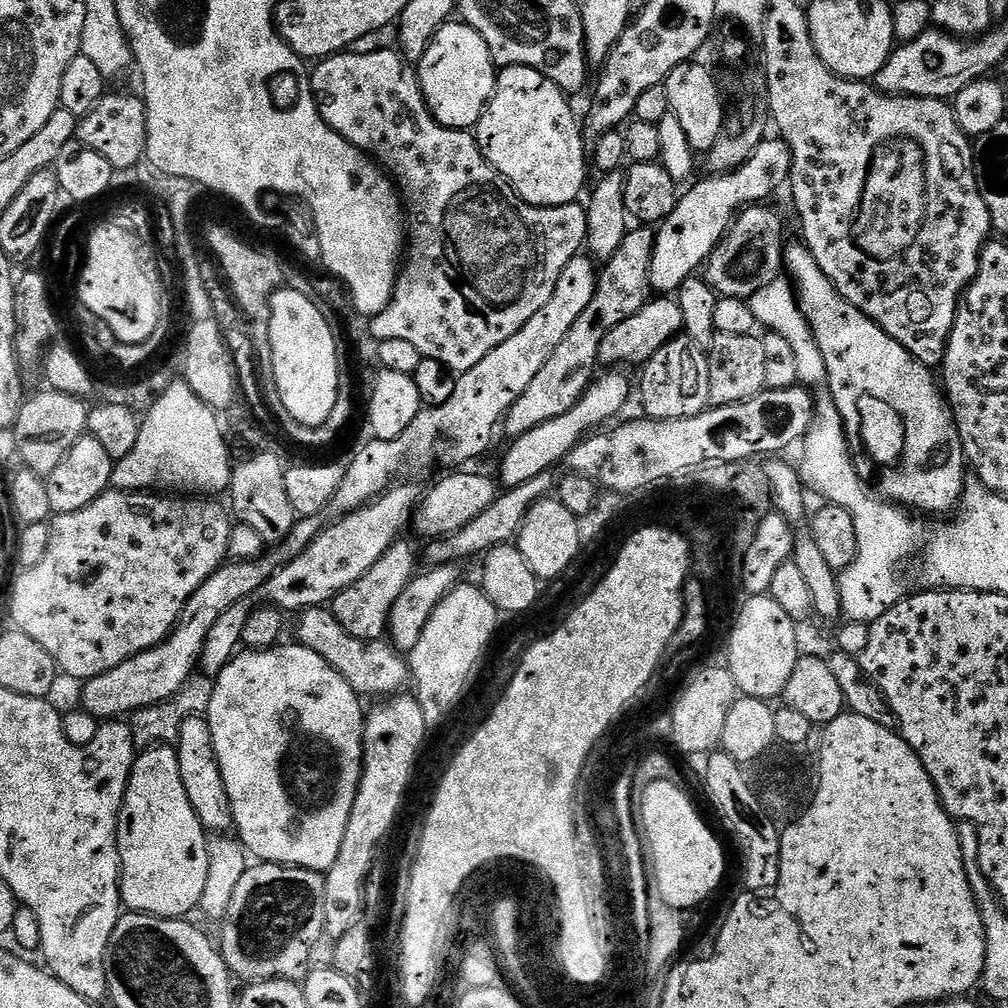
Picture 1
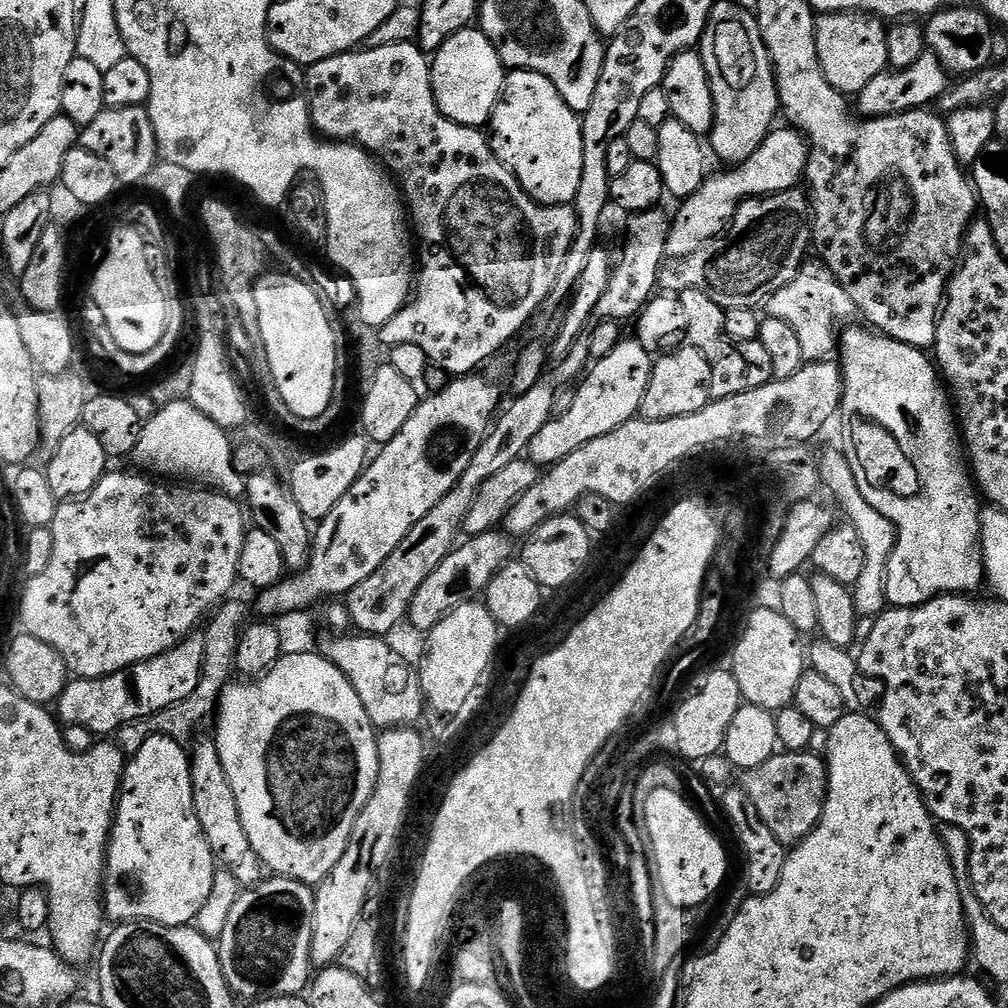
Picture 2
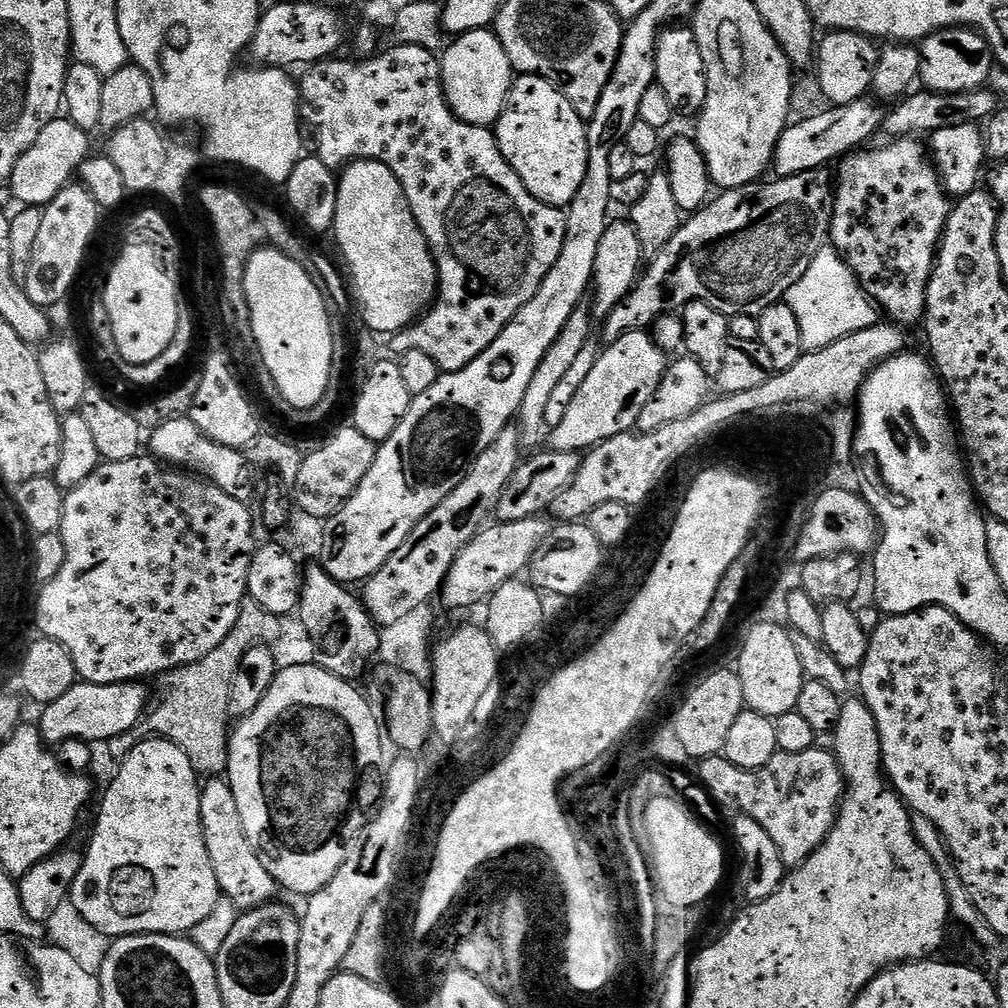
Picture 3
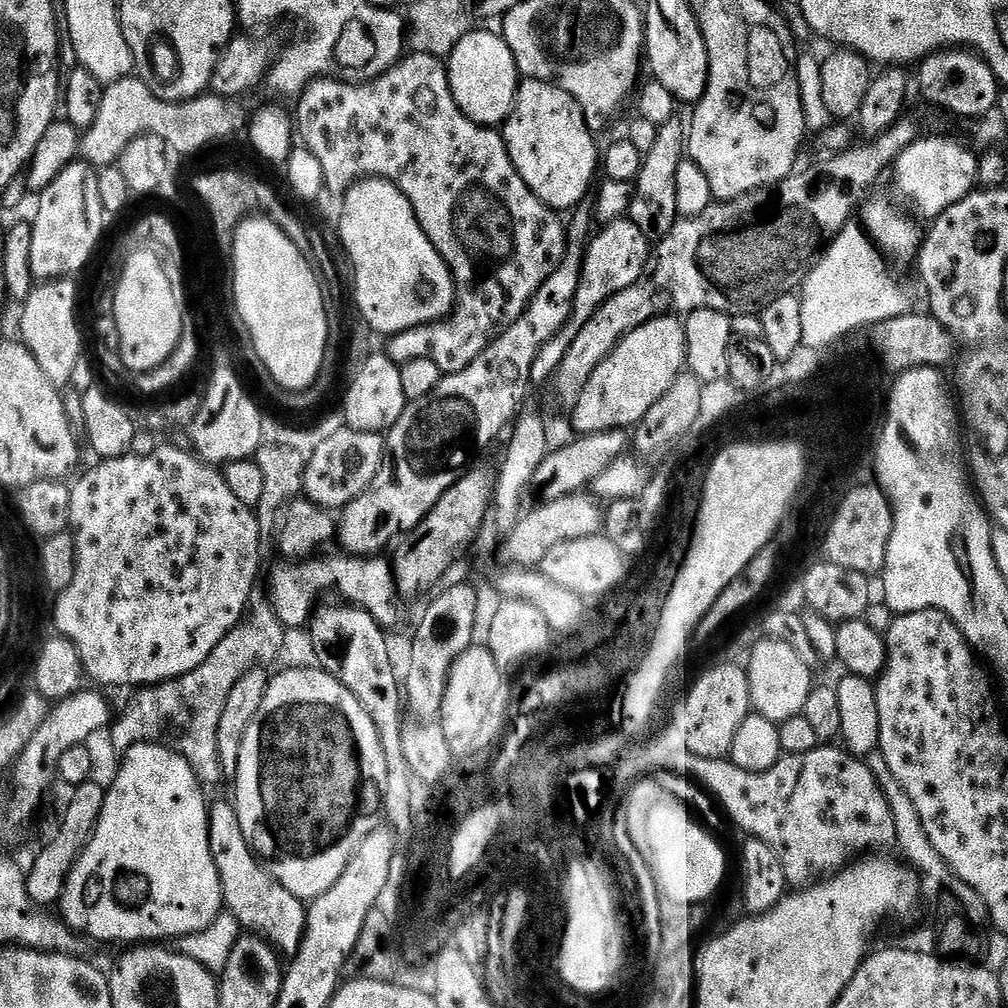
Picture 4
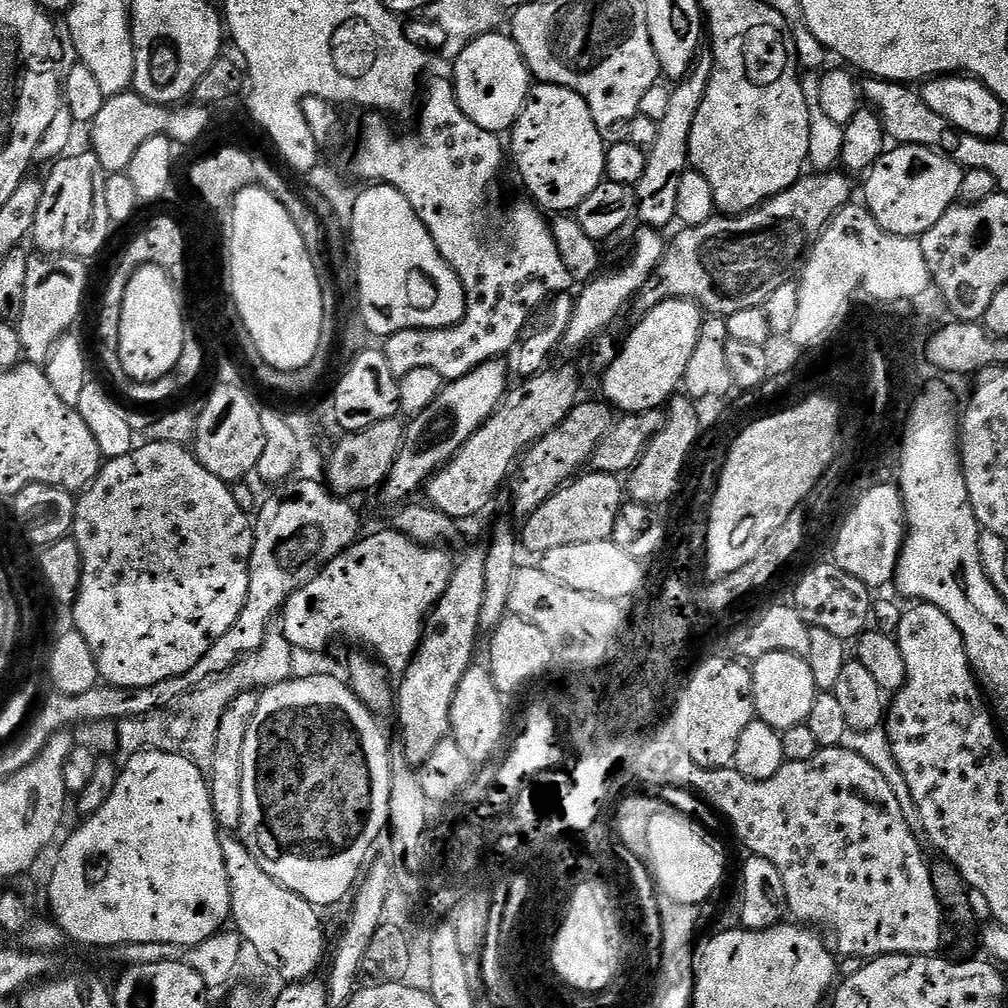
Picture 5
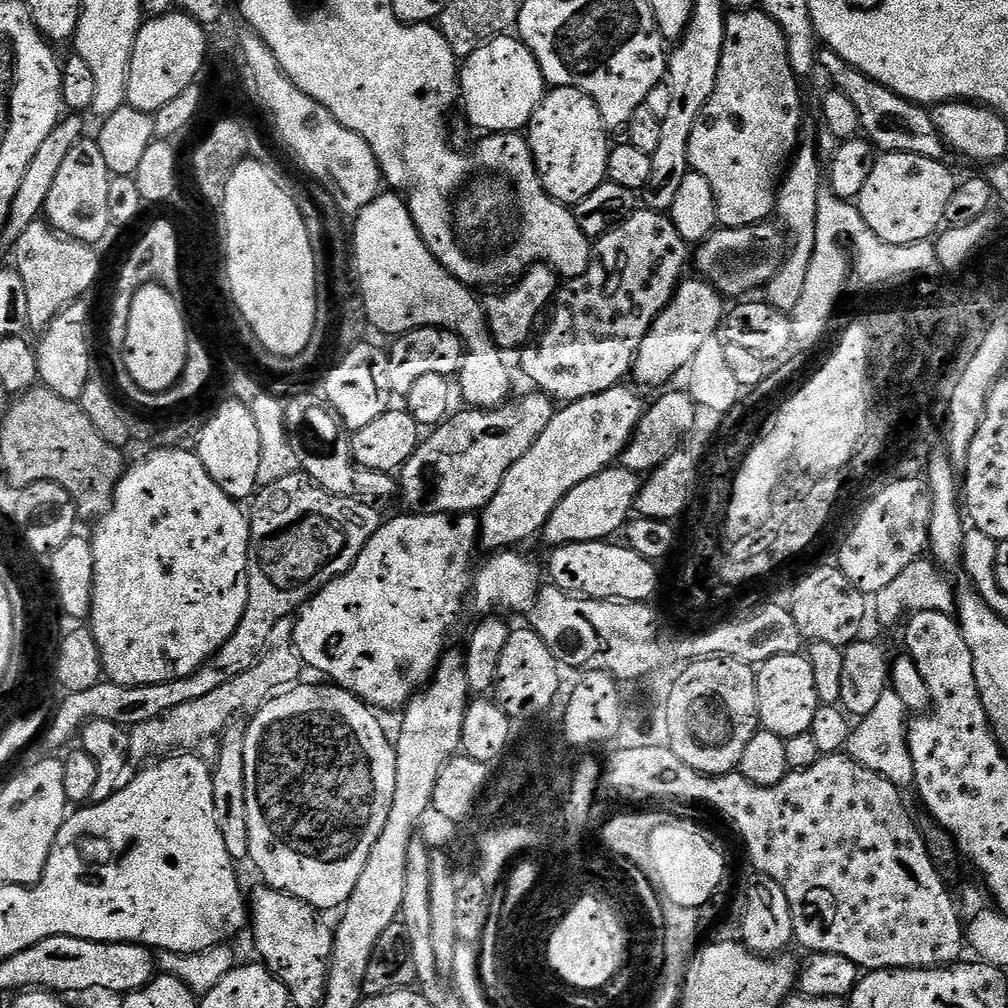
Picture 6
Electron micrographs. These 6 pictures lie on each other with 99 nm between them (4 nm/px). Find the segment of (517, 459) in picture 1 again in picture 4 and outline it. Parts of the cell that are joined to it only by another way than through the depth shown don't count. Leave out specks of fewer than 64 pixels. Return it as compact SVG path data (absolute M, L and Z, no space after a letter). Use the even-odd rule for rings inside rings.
M675 315L659 316L656 320L638 326L638 330L622 338L618 347L594 370L594 374L590 374L590 382L586 382L582 394L571 405L572 424L577 428L577 433L589 436L615 428L631 429L646 414L646 410L650 410L650 406L654 406L654 402L658 402L658 398L662 398L662 394L670 390L674 378L685 371L687 363L684 325Z

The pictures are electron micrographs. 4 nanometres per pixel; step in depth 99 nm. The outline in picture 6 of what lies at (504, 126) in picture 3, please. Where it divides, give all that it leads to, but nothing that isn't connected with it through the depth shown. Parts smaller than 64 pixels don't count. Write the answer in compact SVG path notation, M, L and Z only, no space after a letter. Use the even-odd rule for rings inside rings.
M552 88L545 95L538 110L534 110L526 129L526 139L542 186L559 204L578 205L582 198L586 198L586 194L594 194L594 190L598 190L598 186L605 183L610 151L607 135L609 136L609 133L598 114L598 106L585 92L577 88Z

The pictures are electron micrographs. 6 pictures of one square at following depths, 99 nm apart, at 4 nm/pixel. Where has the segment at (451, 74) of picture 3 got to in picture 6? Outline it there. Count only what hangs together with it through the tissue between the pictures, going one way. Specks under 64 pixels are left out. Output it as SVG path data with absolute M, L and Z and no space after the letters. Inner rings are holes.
M512 34L495 36L494 39L483 44L474 54L470 54L463 61L459 69L460 74L460 100L468 120L476 128L481 128L484 134L503 134L505 132L519 133L527 129L532 120L534 110L543 102L546 95L544 75L530 50L519 38Z

